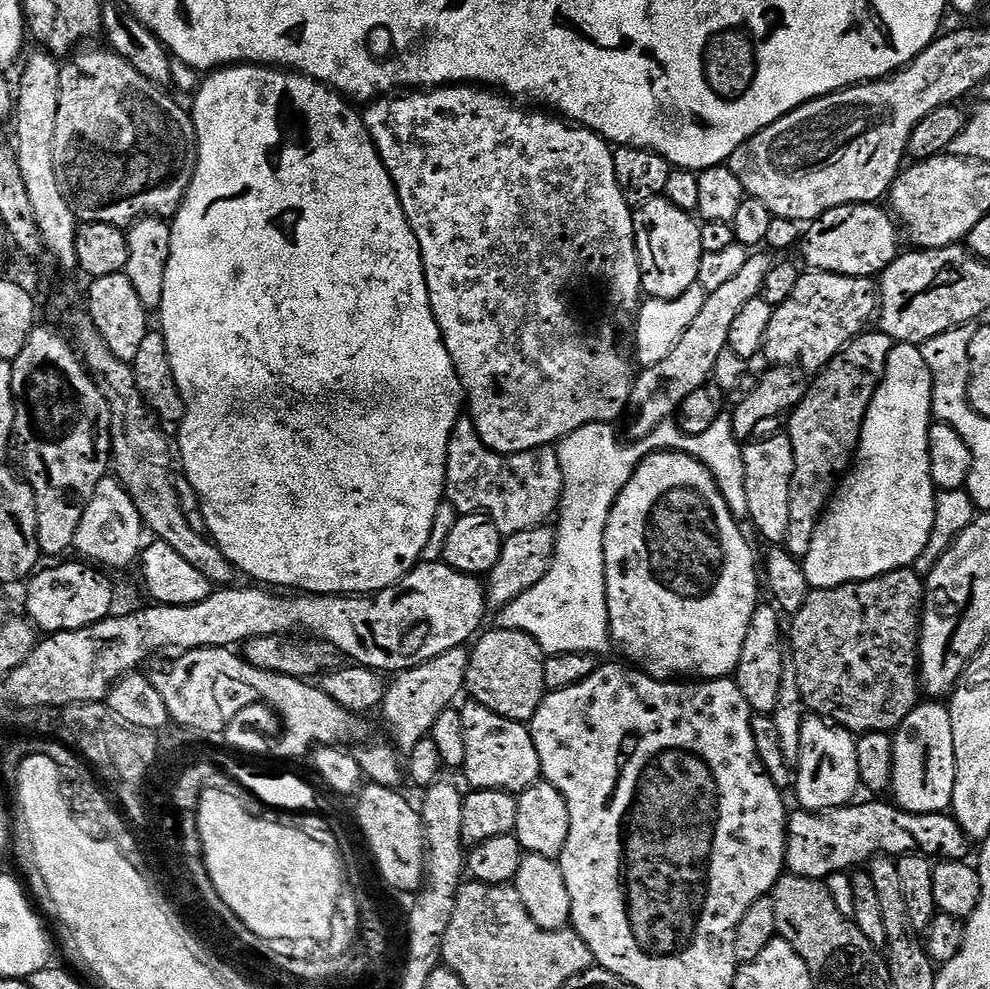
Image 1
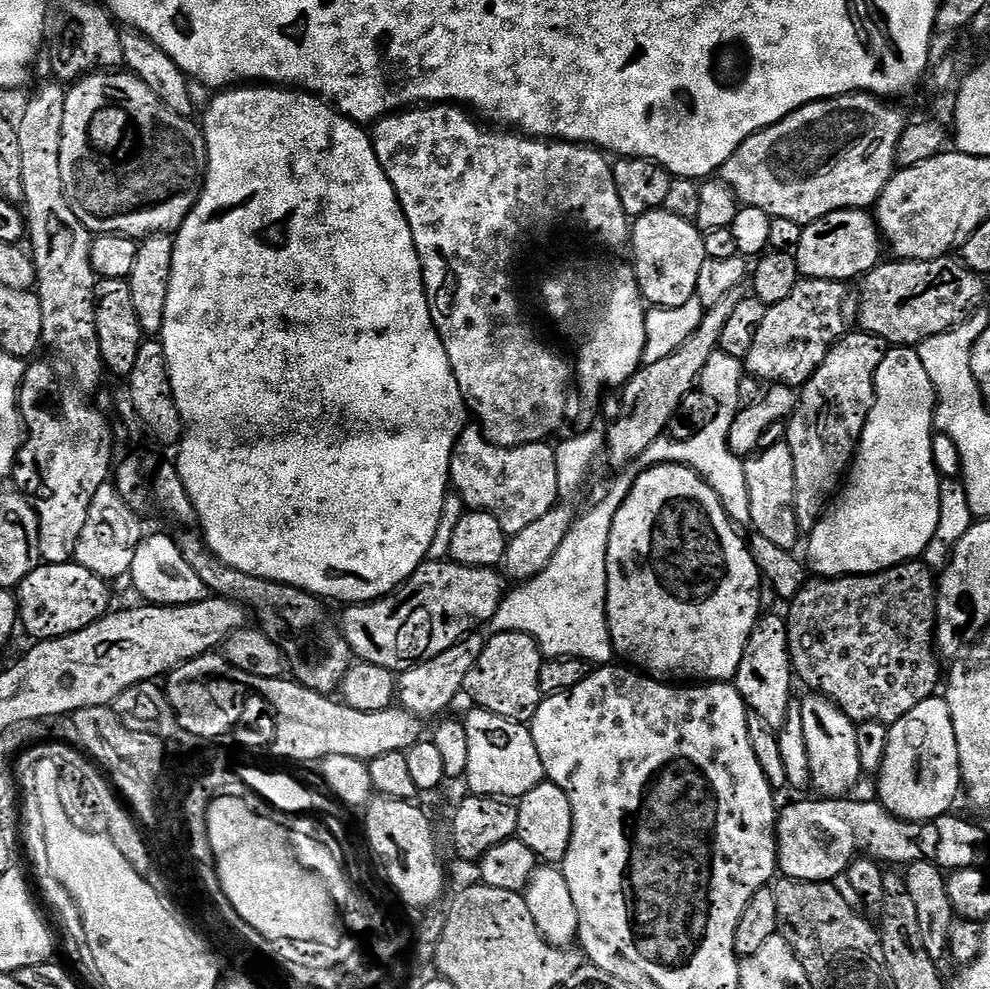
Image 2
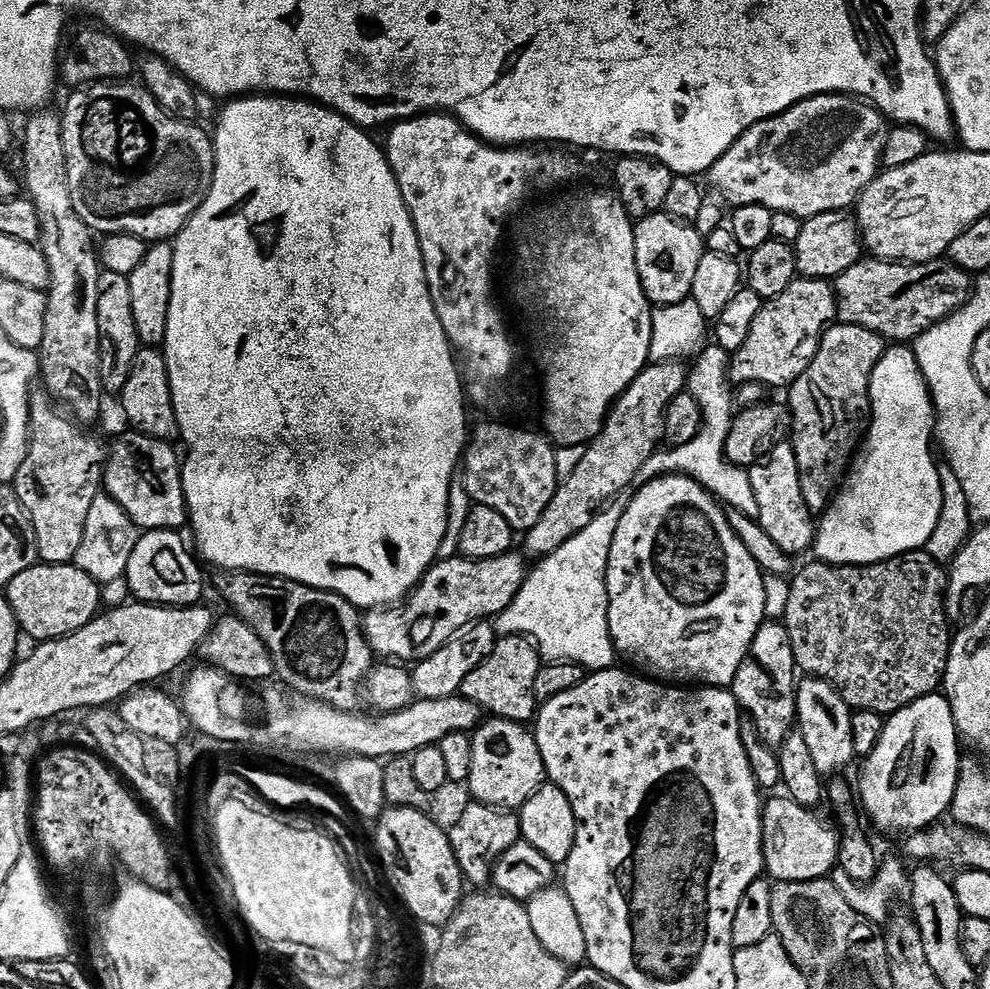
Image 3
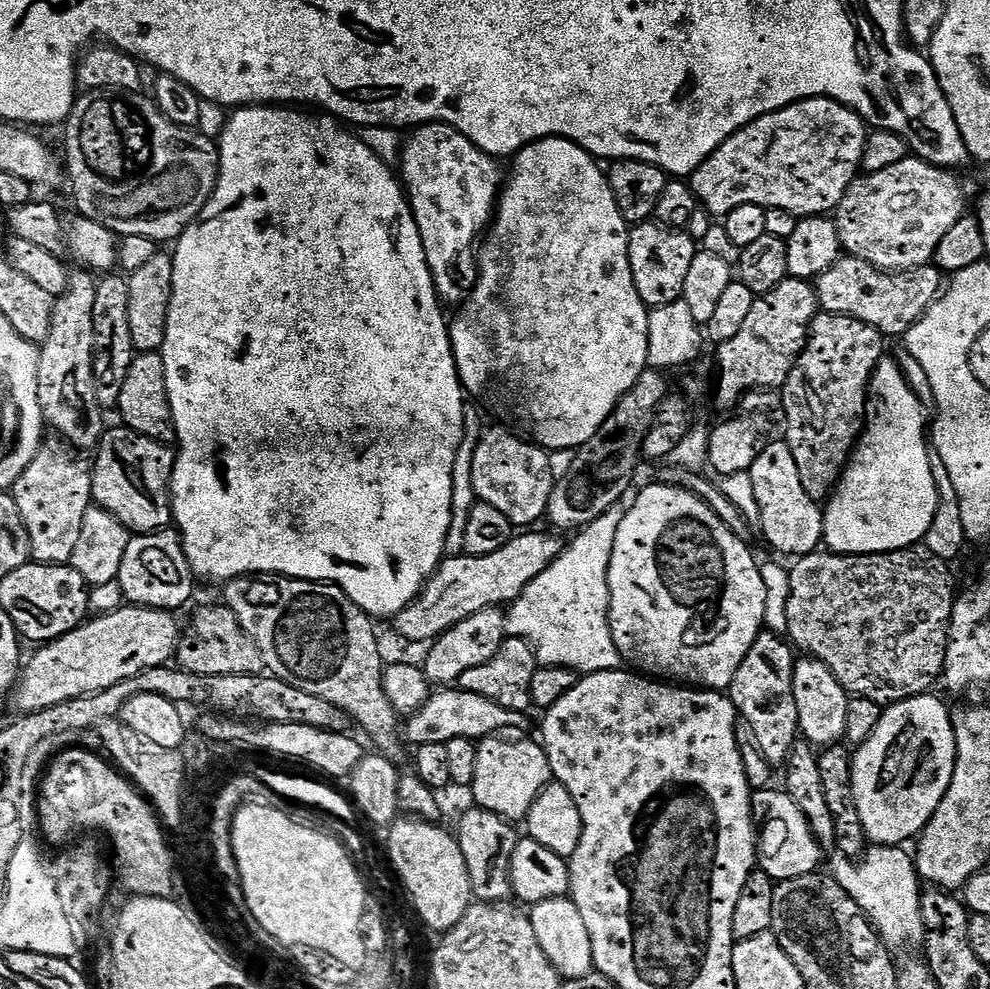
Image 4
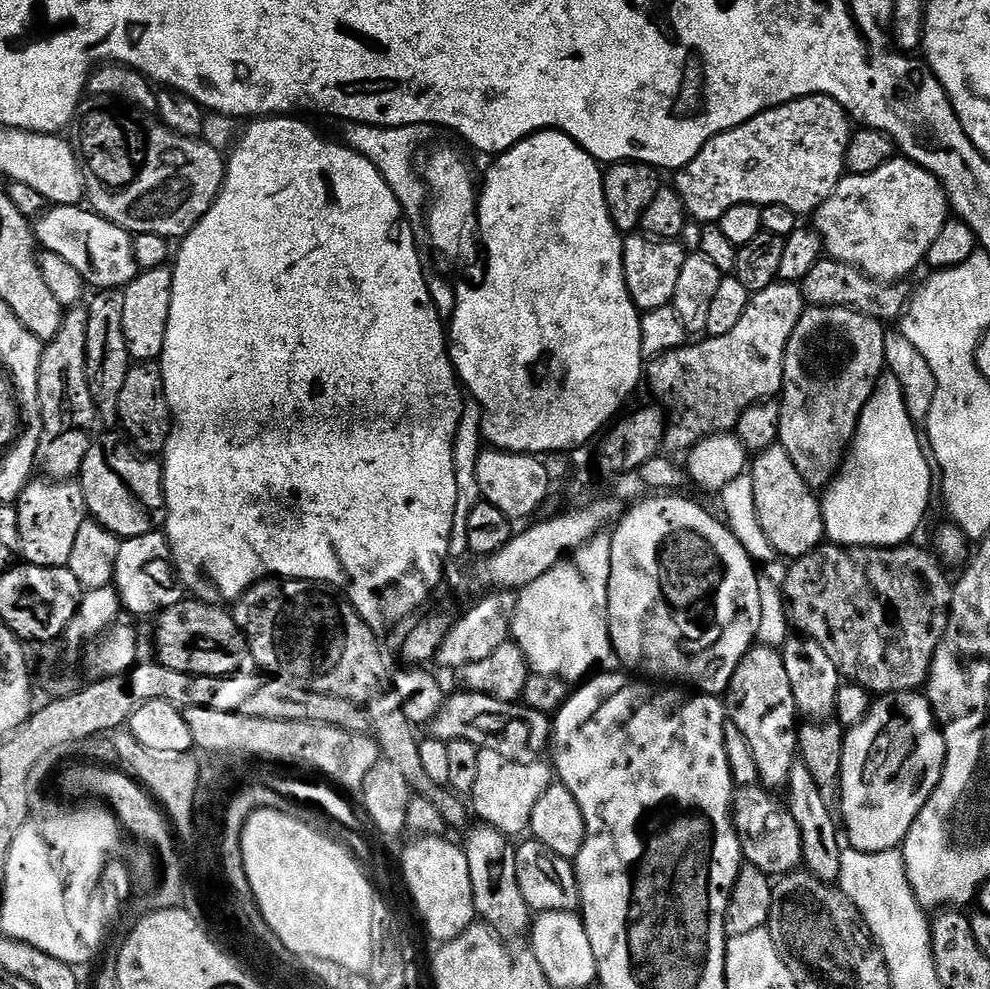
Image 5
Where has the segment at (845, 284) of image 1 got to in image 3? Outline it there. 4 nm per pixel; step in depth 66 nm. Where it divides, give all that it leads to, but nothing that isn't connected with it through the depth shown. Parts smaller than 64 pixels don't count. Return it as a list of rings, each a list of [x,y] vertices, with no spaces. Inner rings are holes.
[[[797,278],[786,294],[761,303],[758,318],[750,326],[750,334],[740,349],[731,353],[733,385],[760,383],[769,389],[787,389],[810,366],[818,352],[820,339],[836,320],[836,293],[826,280]]]

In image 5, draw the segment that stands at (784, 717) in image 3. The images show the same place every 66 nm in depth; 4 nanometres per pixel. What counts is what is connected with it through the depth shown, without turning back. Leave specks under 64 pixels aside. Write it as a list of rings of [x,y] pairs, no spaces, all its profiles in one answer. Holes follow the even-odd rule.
[[[753,646],[744,655],[728,687],[726,707],[729,721],[742,730],[754,750],[760,784],[769,790],[783,789],[798,762],[798,713],[781,649]]]

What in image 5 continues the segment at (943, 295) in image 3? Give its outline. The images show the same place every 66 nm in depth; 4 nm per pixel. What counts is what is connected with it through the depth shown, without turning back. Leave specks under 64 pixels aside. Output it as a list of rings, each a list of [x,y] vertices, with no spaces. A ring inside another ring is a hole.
[[[821,258],[810,270],[810,274],[806,274],[806,278],[799,281],[799,286],[809,305],[817,308],[852,308],[856,312],[861,312],[863,316],[869,316],[881,322],[899,321],[910,299],[910,292],[900,288],[904,286],[899,283],[872,280],[854,266],[831,258]]]

